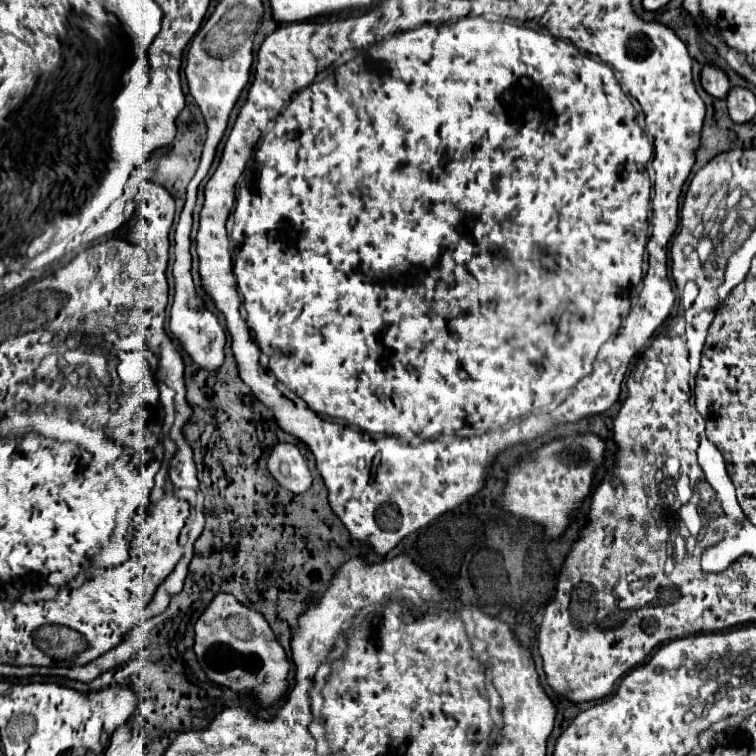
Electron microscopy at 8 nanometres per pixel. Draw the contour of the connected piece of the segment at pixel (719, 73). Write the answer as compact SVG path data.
M707 65L701 73L701 87L715 99L727 99L727 93L731 89L725 71L711 65Z

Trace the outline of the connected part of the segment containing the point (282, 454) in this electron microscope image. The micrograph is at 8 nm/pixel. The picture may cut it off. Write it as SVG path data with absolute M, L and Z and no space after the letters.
M293 443L275 445L269 455L267 467L275 481L291 493L305 493L313 483L309 467Z

